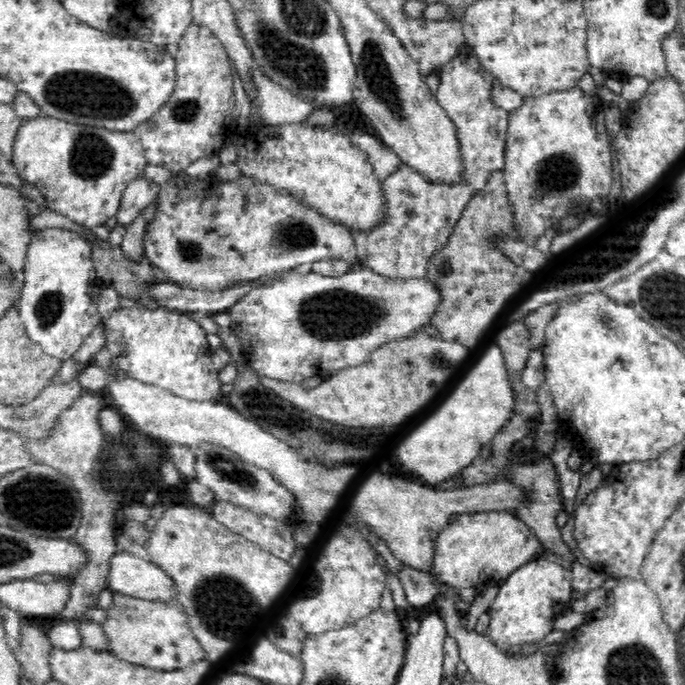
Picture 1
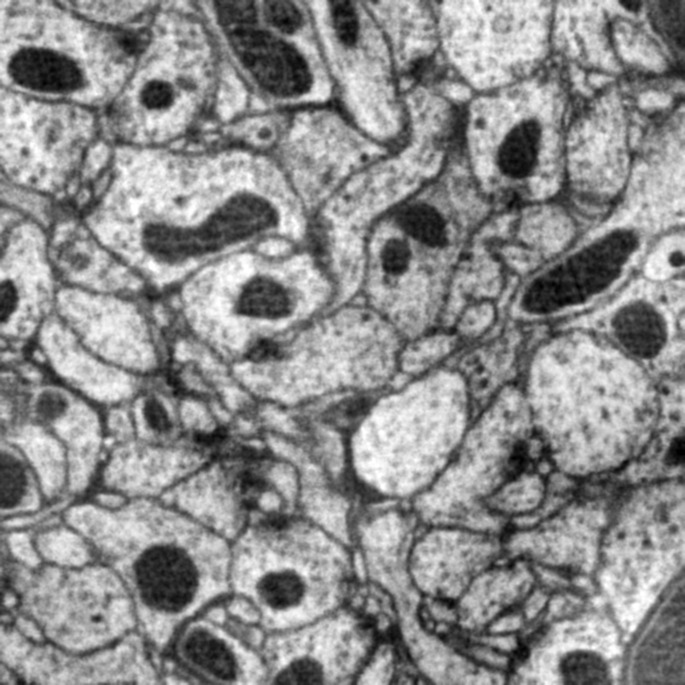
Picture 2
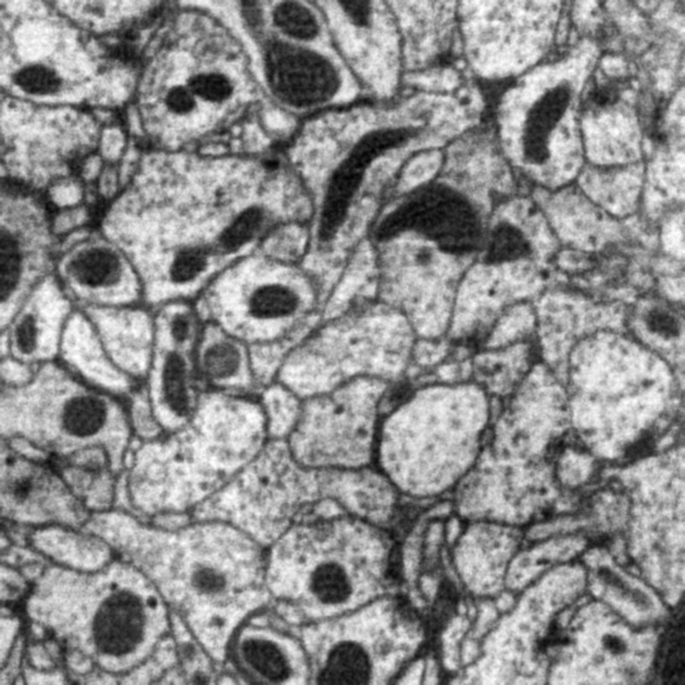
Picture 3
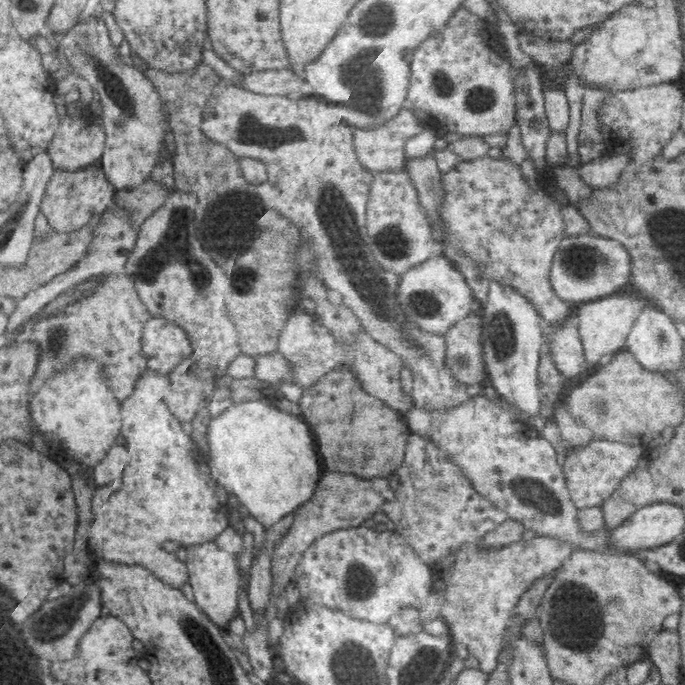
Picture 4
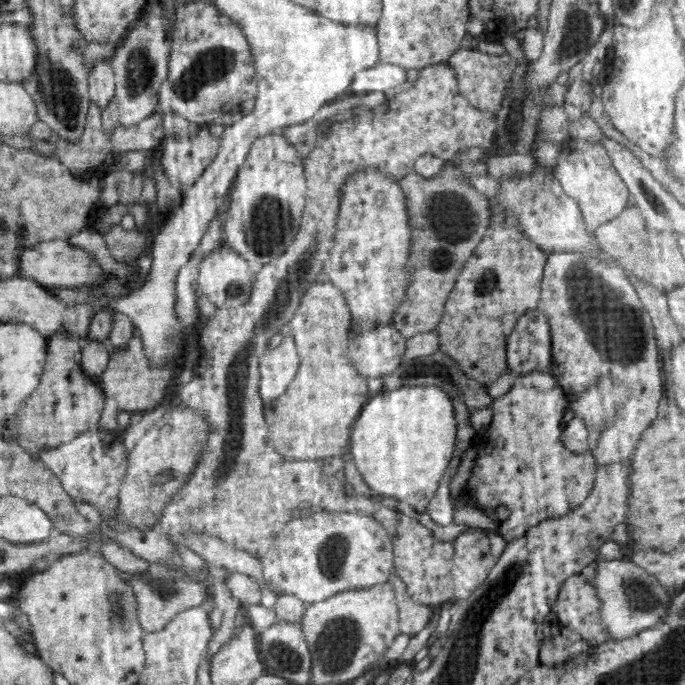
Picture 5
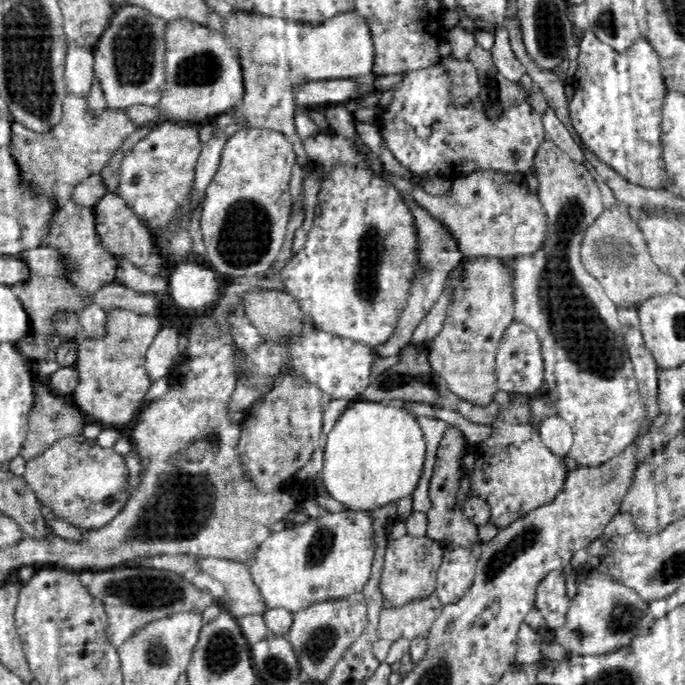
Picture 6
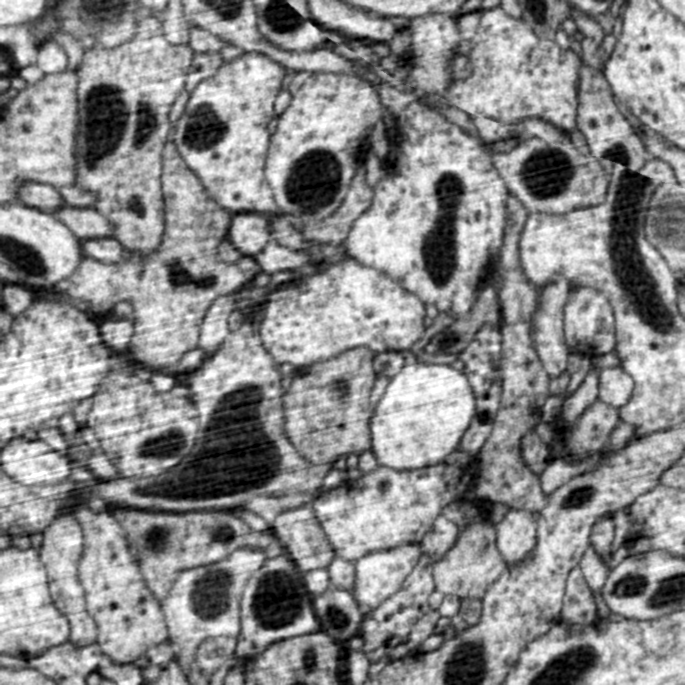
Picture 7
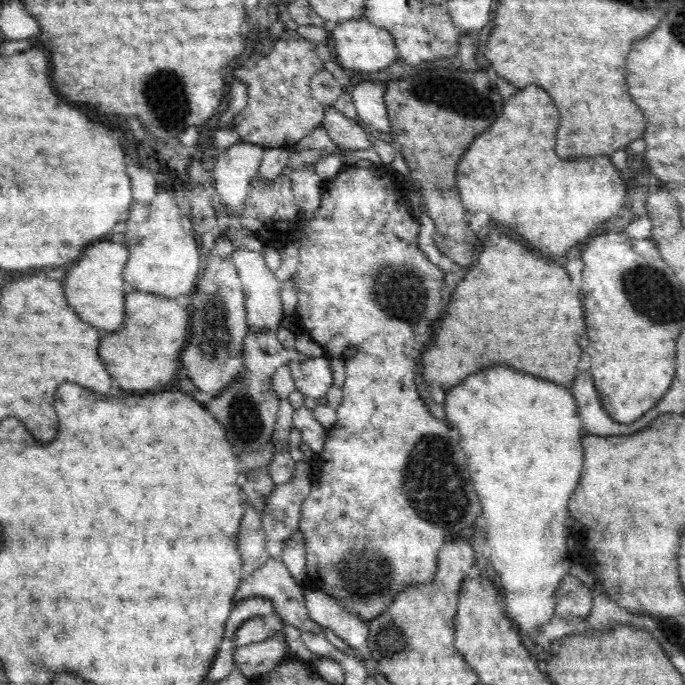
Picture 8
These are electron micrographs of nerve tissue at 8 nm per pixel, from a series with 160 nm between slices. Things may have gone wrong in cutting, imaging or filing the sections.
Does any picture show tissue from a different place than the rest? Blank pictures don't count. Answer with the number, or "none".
8

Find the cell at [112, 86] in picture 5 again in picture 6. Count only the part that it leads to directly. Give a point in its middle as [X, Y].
[79, 61]

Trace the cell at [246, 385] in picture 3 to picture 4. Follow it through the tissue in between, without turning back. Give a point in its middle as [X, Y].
[462, 357]

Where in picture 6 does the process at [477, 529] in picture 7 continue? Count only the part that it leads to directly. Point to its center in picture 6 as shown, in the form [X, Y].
[413, 620]

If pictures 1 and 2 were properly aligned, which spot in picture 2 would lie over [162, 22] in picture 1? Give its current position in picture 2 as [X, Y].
[142, 9]

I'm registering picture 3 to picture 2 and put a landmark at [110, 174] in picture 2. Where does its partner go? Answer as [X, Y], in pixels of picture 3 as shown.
[135, 185]

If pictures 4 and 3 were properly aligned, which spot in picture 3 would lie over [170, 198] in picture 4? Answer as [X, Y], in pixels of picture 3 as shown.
[509, 190]

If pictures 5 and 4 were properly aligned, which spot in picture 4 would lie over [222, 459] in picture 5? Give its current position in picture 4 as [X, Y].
[462, 465]

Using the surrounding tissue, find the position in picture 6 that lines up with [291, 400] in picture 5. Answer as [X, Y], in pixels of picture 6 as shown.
[276, 415]

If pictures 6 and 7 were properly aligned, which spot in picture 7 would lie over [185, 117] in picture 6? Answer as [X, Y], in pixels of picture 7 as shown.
[265, 68]

